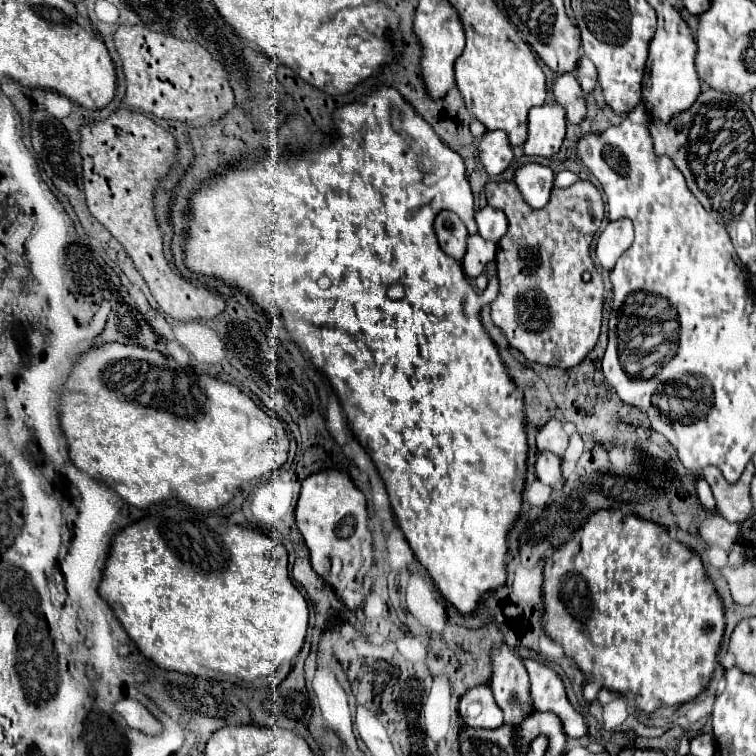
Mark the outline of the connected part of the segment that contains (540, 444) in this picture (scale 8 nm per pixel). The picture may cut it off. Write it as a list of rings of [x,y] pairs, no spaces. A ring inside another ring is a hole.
[[[551,419],[547,425],[543,425],[537,431],[537,449],[539,451],[551,451],[555,455],[563,455],[567,449],[569,435],[563,431],[563,423],[557,419]]]

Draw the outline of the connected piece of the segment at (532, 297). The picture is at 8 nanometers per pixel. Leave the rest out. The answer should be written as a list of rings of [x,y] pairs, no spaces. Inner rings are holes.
[[[489,181],[485,187],[487,203],[501,209],[509,219],[507,235],[497,245],[497,275],[499,275],[499,297],[491,305],[491,319],[507,337],[509,345],[519,349],[527,361],[541,363],[559,369],[571,369],[579,365],[587,353],[595,347],[601,329],[603,311],[603,277],[597,273],[591,259],[591,241],[603,221],[603,199],[591,181],[577,181],[567,189],[553,189],[547,207],[531,209],[525,207],[515,183]],[[589,271],[591,281],[583,283],[581,275]]]

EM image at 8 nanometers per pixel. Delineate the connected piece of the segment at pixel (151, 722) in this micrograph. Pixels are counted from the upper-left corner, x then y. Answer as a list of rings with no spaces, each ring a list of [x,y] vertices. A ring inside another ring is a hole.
[[[123,699],[115,705],[115,711],[125,717],[129,727],[149,733],[149,735],[159,735],[163,731],[163,725],[139,703],[133,699]]]

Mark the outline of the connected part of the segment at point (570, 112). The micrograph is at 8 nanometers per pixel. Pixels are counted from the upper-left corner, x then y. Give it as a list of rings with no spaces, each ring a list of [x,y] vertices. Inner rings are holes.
[[[573,73],[555,75],[553,79],[553,99],[565,109],[569,123],[581,123],[585,117],[585,93],[581,91]]]

